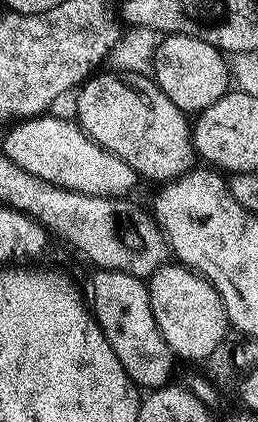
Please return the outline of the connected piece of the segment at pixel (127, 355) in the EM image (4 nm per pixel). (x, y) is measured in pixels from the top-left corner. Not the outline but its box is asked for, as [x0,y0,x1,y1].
[89,270,177,389]

